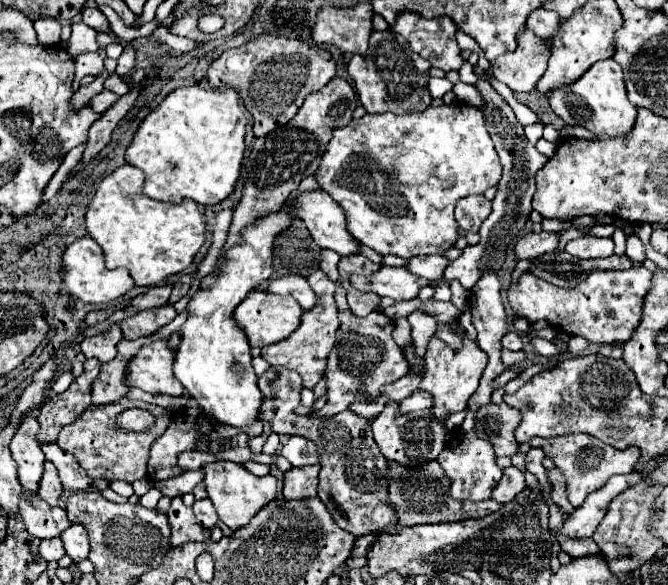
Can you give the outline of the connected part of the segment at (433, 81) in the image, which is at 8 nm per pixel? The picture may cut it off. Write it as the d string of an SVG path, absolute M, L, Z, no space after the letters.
M430 78L428 82L428 90L432 94L432 98L442 98L448 90L452 90L452 82L448 78Z

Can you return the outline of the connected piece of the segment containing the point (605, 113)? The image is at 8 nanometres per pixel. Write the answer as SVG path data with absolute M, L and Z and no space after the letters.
M614 58L600 60L584 74L584 78L578 78L572 86L554 90L550 94L550 106L566 124L582 126L596 136L626 136L634 128L638 108L630 104L622 76L622 66L614 62Z

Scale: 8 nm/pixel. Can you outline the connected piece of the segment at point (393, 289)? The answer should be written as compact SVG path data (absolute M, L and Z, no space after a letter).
M382 266L372 276L354 274L354 276L350 276L350 282L358 292L374 292L382 298L388 296L396 302L416 298L420 288L424 288L428 284L426 278L420 278L406 268L390 268L390 266Z

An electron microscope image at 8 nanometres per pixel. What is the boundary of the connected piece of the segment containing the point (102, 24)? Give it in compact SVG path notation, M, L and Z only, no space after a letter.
M84 8L82 10L82 20L90 28L94 28L96 32L110 32L110 22L98 8Z

